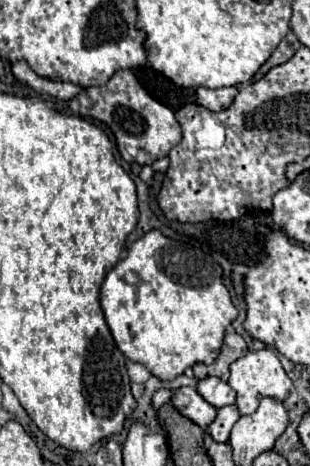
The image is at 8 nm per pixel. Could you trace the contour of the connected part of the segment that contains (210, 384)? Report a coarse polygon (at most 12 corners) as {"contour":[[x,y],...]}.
{"contour":[[216,377],[198,381],[200,393],[216,409],[234,405],[236,391]]}

